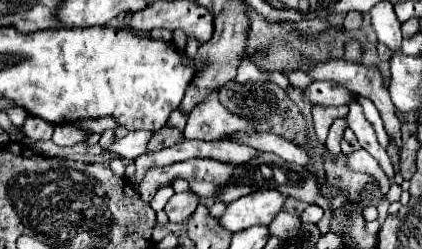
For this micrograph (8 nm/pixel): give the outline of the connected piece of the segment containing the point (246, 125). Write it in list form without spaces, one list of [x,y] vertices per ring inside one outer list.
[[[212,95],[202,103],[202,107],[194,109],[188,115],[184,137],[186,139],[200,139],[200,141],[218,141],[224,137],[232,137],[236,133],[256,133],[254,123],[244,117],[230,113],[226,107],[220,105],[218,95]]]

